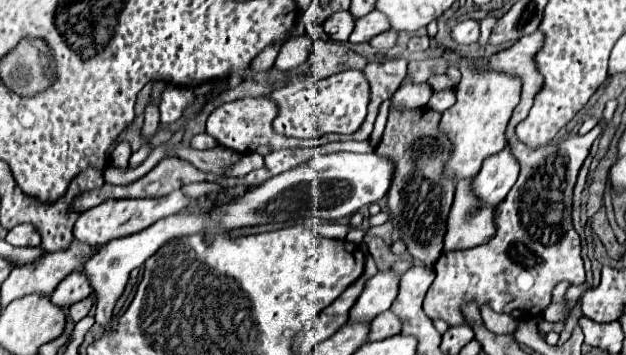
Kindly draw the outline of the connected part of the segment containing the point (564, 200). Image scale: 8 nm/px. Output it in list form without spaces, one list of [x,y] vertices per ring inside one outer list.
[[[535,31],[523,35],[509,49],[497,51],[481,63],[481,69],[521,79],[521,101],[515,107],[505,133],[507,145],[521,165],[521,173],[509,195],[497,205],[495,237],[473,249],[441,253],[435,263],[435,281],[423,301],[423,311],[431,319],[443,319],[449,325],[465,325],[467,319],[461,309],[465,303],[475,303],[477,307],[489,305],[495,313],[509,313],[517,319],[531,318],[549,305],[556,284],[567,281],[571,285],[580,285],[586,280],[581,239],[571,225],[571,195],[577,173],[597,137],[589,131],[587,135],[577,135],[559,145],[545,145],[541,149],[529,149],[515,137],[515,125],[527,117],[533,95],[543,83],[533,67],[533,55],[539,49],[541,33]]]

